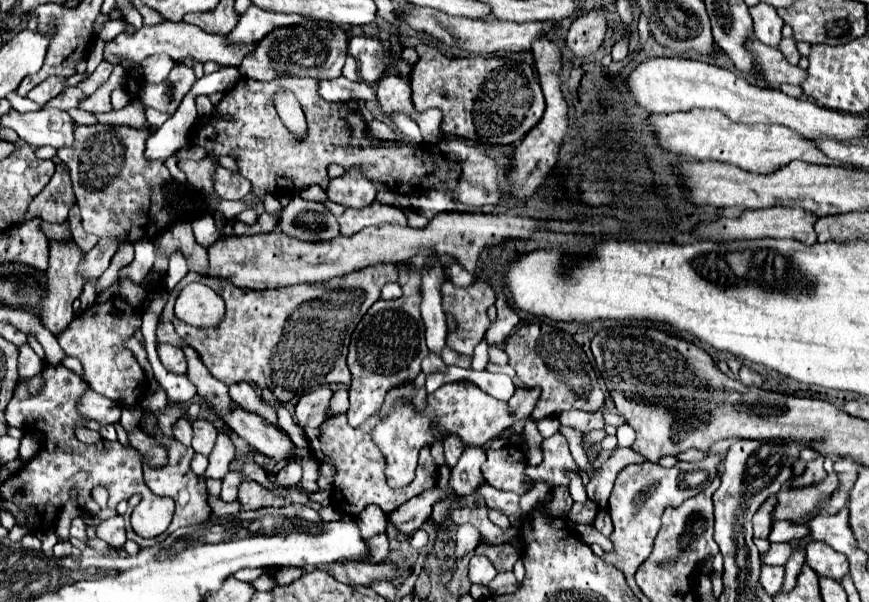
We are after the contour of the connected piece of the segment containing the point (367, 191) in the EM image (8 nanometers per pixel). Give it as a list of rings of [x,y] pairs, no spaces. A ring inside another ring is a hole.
[[[352,168],[346,172],[346,176],[330,180],[326,188],[326,196],[328,200],[348,208],[364,208],[374,202],[376,188],[370,180],[366,180],[360,174],[360,170]]]

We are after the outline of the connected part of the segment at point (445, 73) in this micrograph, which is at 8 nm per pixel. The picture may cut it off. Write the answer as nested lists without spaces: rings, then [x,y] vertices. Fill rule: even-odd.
[[[418,44],[414,50],[418,54],[418,62],[412,68],[414,78],[410,72],[412,102],[418,112],[424,112],[428,108],[442,110],[444,134],[460,136],[460,138],[482,142],[482,144],[514,144],[520,138],[524,138],[524,134],[528,134],[540,122],[544,108],[546,108],[544,94],[542,94],[542,88],[534,76],[534,70],[528,64],[516,62],[512,58],[506,58],[506,60],[504,58],[498,58],[498,60],[490,58],[490,64],[482,64],[480,56],[450,60],[444,54],[440,54],[436,48],[430,48],[426,44]],[[440,90],[446,90],[448,96],[442,96]]]

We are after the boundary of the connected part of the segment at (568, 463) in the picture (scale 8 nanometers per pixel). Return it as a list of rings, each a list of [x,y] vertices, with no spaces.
[[[554,434],[542,442],[544,450],[544,462],[540,466],[528,466],[526,474],[532,480],[546,480],[550,486],[568,486],[566,470],[578,470],[570,450],[568,442],[562,434]]]

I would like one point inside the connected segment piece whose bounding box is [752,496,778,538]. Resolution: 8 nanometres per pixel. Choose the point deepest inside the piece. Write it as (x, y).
(762, 521)

